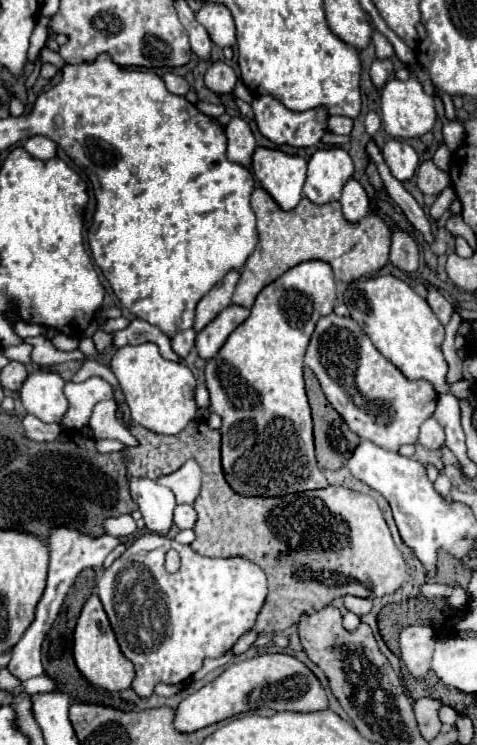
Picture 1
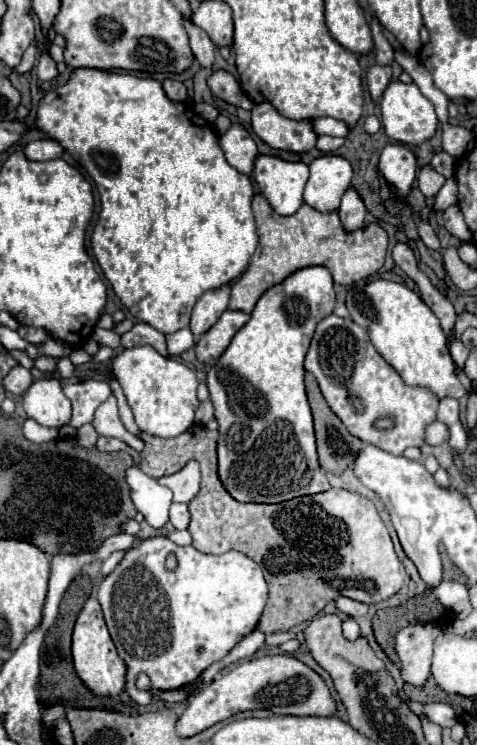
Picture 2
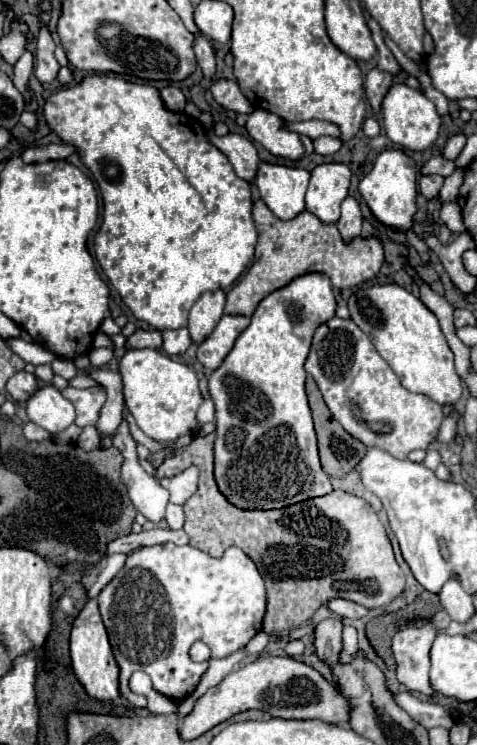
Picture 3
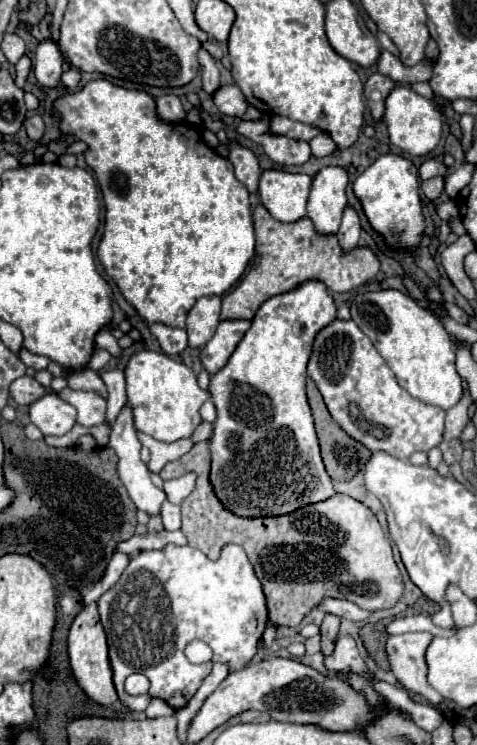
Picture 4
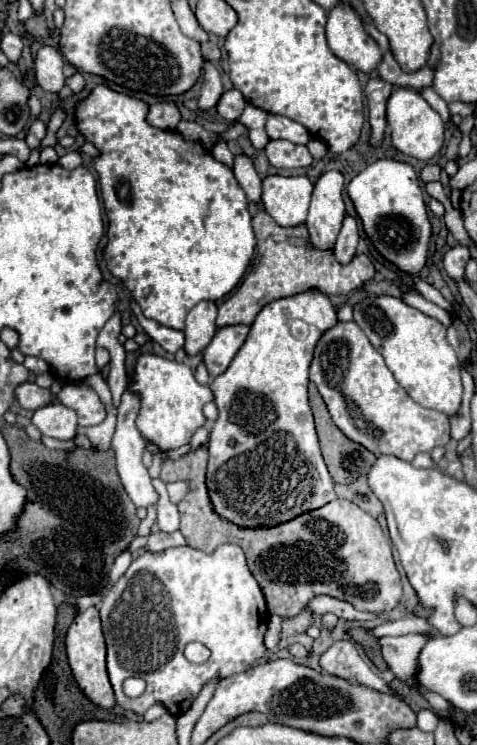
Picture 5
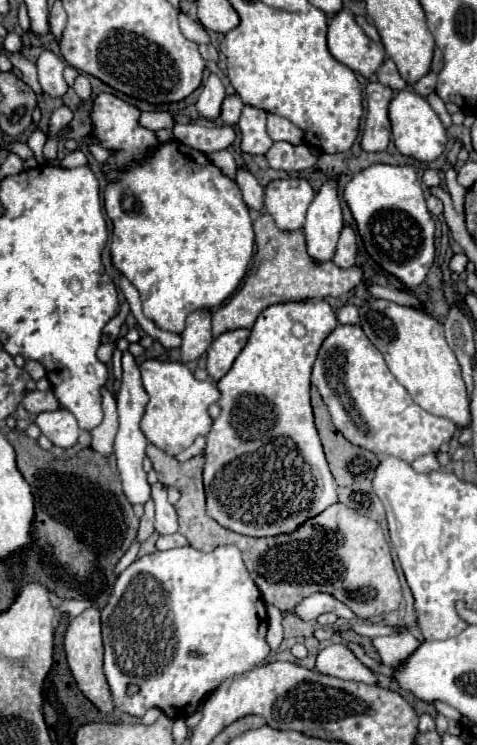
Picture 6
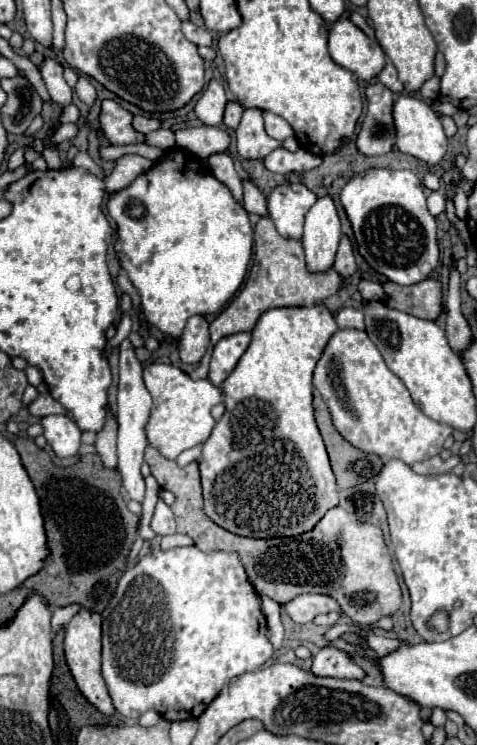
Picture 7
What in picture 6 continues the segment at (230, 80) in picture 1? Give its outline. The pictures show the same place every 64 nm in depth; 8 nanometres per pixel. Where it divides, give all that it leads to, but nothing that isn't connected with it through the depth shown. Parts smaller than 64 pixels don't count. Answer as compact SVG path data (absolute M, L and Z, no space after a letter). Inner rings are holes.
M232 94L232 96L226 96L224 102L222 102L222 112L220 112L220 118L226 122L226 124L236 124L236 120L240 118L240 112L242 112L244 104L240 100L238 94Z

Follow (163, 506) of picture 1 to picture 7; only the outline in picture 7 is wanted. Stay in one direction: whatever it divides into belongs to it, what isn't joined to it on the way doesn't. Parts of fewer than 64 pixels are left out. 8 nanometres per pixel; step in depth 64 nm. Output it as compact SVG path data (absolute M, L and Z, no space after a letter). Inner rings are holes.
M122 340L120 344L120 382L118 382L118 410L116 410L116 420L118 420L118 472L122 474L122 486L124 492L130 500L142 502L146 494L144 486L144 476L140 472L142 460L144 460L144 448L148 446L144 424L148 422L148 412L152 408L152 398L148 390L144 388L142 380L142 366L134 354L134 346L130 340Z

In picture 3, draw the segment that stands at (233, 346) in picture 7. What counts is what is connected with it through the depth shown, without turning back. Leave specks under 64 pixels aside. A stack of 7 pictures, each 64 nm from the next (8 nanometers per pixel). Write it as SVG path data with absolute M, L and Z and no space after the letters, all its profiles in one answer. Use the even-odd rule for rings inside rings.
M224 314L218 322L218 326L214 328L214 332L198 344L198 362L208 368L208 370L216 370L224 356L230 352L234 340L238 338L238 334L250 324L248 316L232 316L232 314Z

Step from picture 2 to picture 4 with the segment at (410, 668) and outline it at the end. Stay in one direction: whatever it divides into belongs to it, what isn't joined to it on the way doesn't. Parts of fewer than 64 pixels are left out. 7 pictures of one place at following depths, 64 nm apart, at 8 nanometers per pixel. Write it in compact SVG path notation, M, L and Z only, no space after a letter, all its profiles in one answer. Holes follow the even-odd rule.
M408 632L400 636L390 636L386 644L386 652L392 664L392 672L398 682L426 700L438 706L442 696L428 684L428 664L426 664L426 648L432 642L430 632Z

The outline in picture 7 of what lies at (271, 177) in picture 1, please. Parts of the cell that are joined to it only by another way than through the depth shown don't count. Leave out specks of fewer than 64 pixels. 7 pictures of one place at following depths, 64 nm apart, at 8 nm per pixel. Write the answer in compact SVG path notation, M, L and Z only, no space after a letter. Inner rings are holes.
M302 182L276 186L268 196L268 216L284 238L302 238L304 216L316 202L316 194Z

